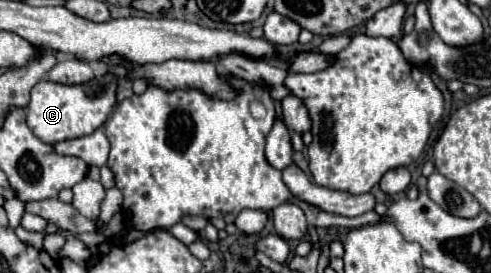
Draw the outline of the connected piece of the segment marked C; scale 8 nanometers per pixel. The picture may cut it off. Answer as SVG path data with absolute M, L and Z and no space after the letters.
M108 73L106 85L92 79L84 85L60 85L52 81L40 81L30 91L30 105L26 111L28 127L44 143L58 143L94 133L110 117L116 105L116 81L118 77Z

